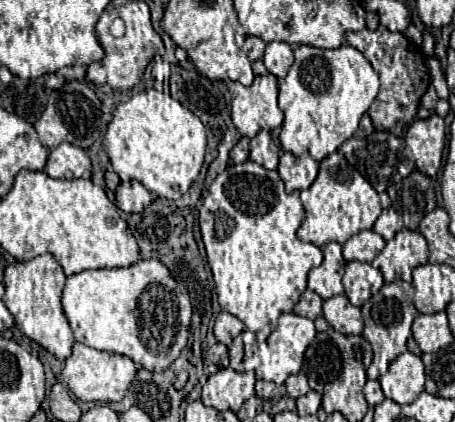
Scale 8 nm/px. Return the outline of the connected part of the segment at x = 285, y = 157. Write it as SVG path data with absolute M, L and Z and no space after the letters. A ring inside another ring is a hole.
M283 152L279 158L279 176L285 182L287 192L295 192L295 190L307 190L319 170L319 162L313 160L309 154L301 154L301 156L293 156L289 152Z

